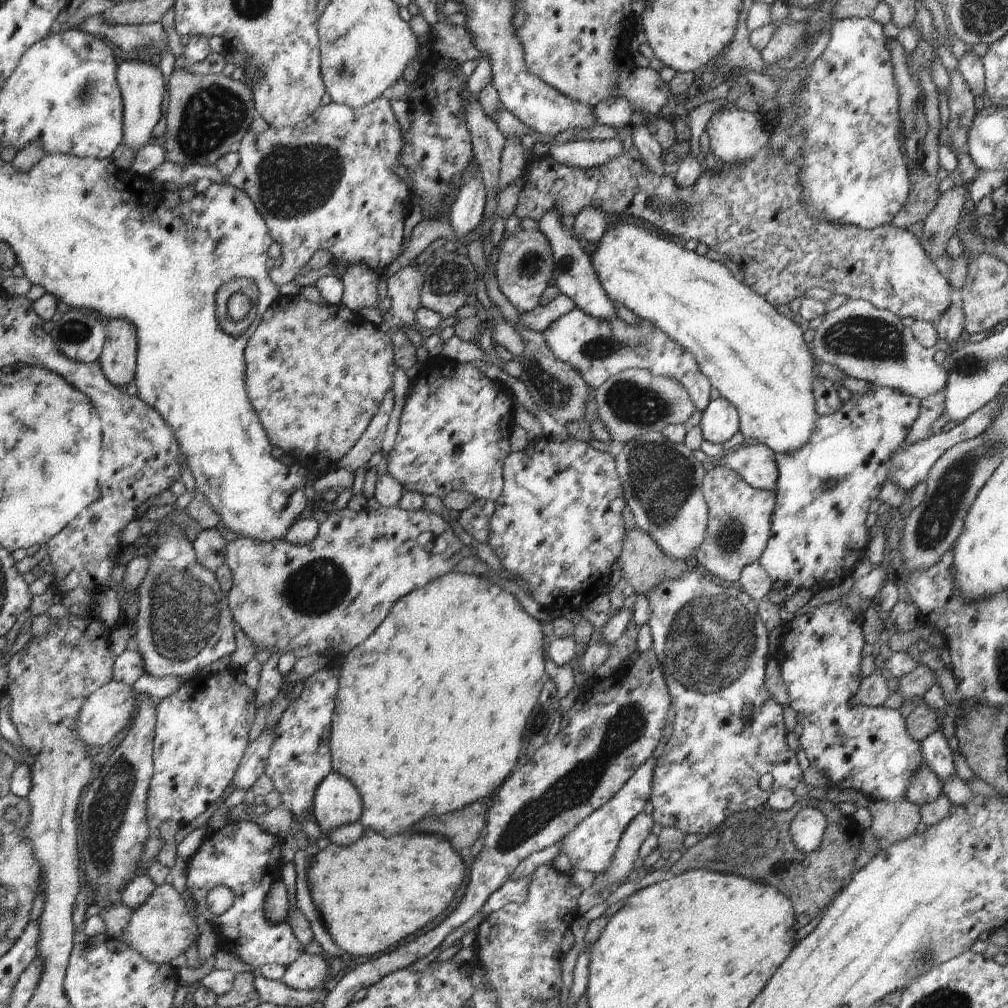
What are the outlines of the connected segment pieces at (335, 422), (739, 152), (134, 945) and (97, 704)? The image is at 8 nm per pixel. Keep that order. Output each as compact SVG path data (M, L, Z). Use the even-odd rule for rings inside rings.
M280 295L266 312L261 316L260 324L257 324L256 332L252 333L251 338L246 344L244 350L244 360L246 368L246 394L255 414L266 432L270 445L274 448L281 448L285 454L290 457L292 462L298 465L304 465L308 472L317 477L324 477L330 472L338 470L338 462L348 454L348 450L358 442L364 430L368 428L372 416L376 416L380 404L388 390L392 389L394 372L397 365L394 357L394 346L392 344L390 333L378 325L372 324L358 312L349 310L344 304L329 304L318 306L308 300L302 300L298 295L283 296Z
M735 108L717 115L714 112L706 126L706 132L710 137L710 153L723 164L744 164L746 160L754 158L764 146L769 144L772 130L764 124L762 116L758 113L745 112Z
M167 881L161 886L155 886L155 890L150 894L148 900L132 912L130 922L120 940L122 944L126 944L134 952L138 952L144 960L156 965L168 965L172 959L185 954L190 946L196 944L199 935L200 930L193 917L188 913L185 901L171 882Z
M114 680L98 688L91 696L88 696L80 708L80 714L76 718L76 728L74 728L76 736L84 742L87 749L108 744L118 732L122 732L130 724L138 698L139 696L132 690L132 686L126 686L126 684L120 684Z

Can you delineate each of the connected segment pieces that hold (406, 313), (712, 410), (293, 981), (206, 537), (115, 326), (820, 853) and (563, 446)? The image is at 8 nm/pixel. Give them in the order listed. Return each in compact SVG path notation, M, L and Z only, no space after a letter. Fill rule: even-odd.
M414 264L400 268L390 276L388 297L392 301L392 314L400 318L405 327L414 328L416 310L421 306L419 299L423 286L423 275Z
M723 397L711 401L702 411L699 428L705 441L723 444L739 432L739 415L737 409Z
M303 953L297 960L286 967L282 982L294 990L310 991L322 986L328 978L330 968L324 958Z
M202 529L192 542L192 548L202 568L215 572L225 565L226 540L218 530Z
M120 318L110 319L106 328L107 340L98 362L110 384L126 388L135 378L138 354L136 328Z
M801 798L785 812L777 812L768 808L768 804L760 806L755 810L744 810L729 818L726 818L715 832L709 834L702 842L699 842L692 848L683 850L680 860L670 868L668 875L676 876L684 874L690 870L702 869L708 872L721 872L722 874L736 874L736 876L747 877L754 882L760 884L768 884L772 888L776 888L780 894L784 894L793 906L795 916L795 926L804 926L808 924L812 918L816 918L822 910L827 910L826 906L830 906L838 894L838 890L842 890L850 880L850 875L854 870L854 864L857 860L861 842L862 829L853 817L844 816L837 804L826 800L818 800L815 798ZM804 807L811 807L820 810L826 817L826 826L822 843L814 852L806 853L798 850L794 846L794 840L790 835L790 826L794 818Z
M542 438L530 441L520 452L510 453L501 466L503 490L495 501L488 545L500 559L505 573L518 575L528 582L527 593L544 610L580 610L590 606L595 598L607 591L612 566L622 553L622 542L626 536L622 517L626 500L614 458L572 438L564 442Z

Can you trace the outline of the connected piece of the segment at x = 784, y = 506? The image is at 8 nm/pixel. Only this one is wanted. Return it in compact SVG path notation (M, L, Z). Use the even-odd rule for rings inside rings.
M872 384L870 388L864 392L864 394L852 393L852 398L850 398L848 402L842 403L842 406L840 406L836 412L820 417L818 422L816 422L816 430L814 430L814 434L812 434L808 444L804 444L800 450L790 452L790 454L776 454L778 481L775 491L776 505L771 519L770 540L768 540L767 546L764 548L764 552L762 552L762 555L757 562L760 566L762 566L762 568L764 568L764 572L768 574L768 578L772 580L772 590L778 592L784 600L790 598L790 596L798 590L810 590L813 595L816 595L821 591L832 587L832 584L834 584L835 581L842 581L848 577L852 577L857 564L866 557L867 544L869 541L869 529L866 528L865 522L867 515L869 514L870 505L873 500L879 498L879 494L882 491L882 488L884 488L885 481L888 479L888 470L890 470L890 460L892 459L892 454L894 454L894 452L896 452L896 450L898 450L898 448L900 448L900 446L905 442L912 426L918 419L918 406L921 406L920 400L918 400L918 398L914 398L914 396L908 396L908 394L902 394L902 392L898 392L898 390L892 390L892 388L882 388L882 386ZM812 442L814 442L814 444L818 444L818 446L828 446L828 442L830 442L830 444L850 444L850 446L852 446L852 450L850 450L850 446L848 446L848 450L844 450L844 448L842 448L840 452L844 452L844 454L846 454L846 452L848 452L848 454L862 454L862 462L854 468L854 472L852 472L852 474L848 474L848 478L840 478L840 480L832 478L832 480L824 482L824 480L816 478L814 474L810 474L810 472L806 470L806 466L804 466L804 458L808 458L808 456L812 454Z

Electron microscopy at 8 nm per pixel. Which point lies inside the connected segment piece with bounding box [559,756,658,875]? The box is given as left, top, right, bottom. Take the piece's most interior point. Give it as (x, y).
(591, 845)

